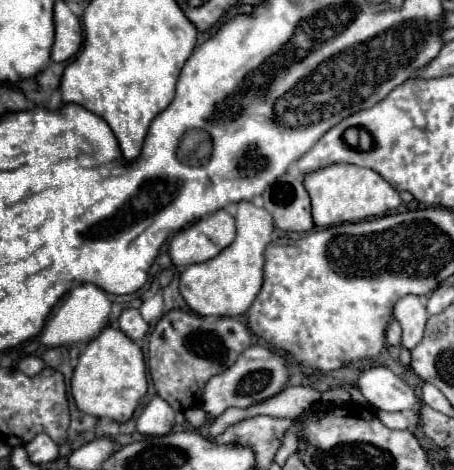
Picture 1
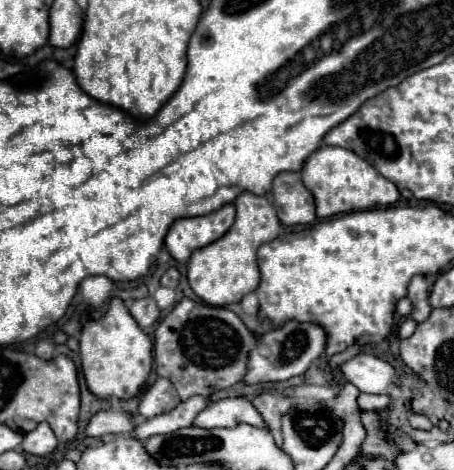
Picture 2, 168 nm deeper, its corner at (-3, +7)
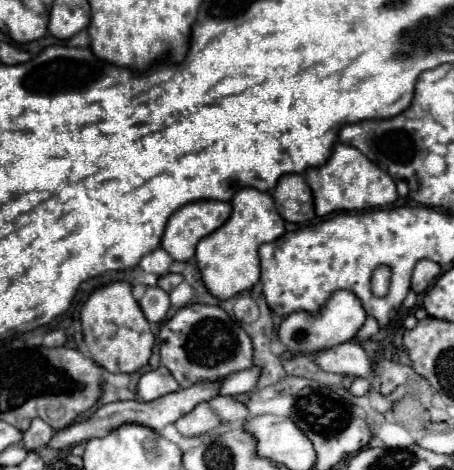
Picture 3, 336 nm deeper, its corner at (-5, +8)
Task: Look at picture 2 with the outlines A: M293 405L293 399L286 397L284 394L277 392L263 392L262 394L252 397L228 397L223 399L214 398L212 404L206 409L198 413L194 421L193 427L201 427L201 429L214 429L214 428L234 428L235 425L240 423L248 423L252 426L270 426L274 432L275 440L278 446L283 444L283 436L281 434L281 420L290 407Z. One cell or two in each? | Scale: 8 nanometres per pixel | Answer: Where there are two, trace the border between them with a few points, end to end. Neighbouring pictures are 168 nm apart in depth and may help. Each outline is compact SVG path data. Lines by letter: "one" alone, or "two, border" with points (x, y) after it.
A: two, border (251, 399), (251, 404), (267, 425)

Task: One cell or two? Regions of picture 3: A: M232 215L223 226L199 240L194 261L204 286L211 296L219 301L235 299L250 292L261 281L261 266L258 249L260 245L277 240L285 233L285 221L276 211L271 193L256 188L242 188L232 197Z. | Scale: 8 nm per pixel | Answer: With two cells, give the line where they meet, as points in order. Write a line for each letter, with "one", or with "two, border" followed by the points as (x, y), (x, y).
A: one

